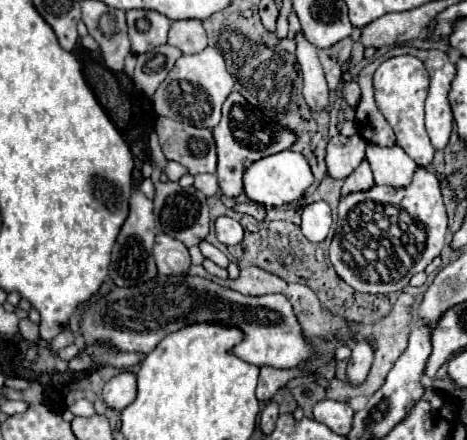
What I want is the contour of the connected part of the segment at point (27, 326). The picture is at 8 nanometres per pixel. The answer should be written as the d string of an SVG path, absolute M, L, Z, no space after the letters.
M29 318L19 320L19 332L21 332L21 336L23 336L25 340L29 340L29 342L39 340L39 328L37 328L37 324L33 324Z

